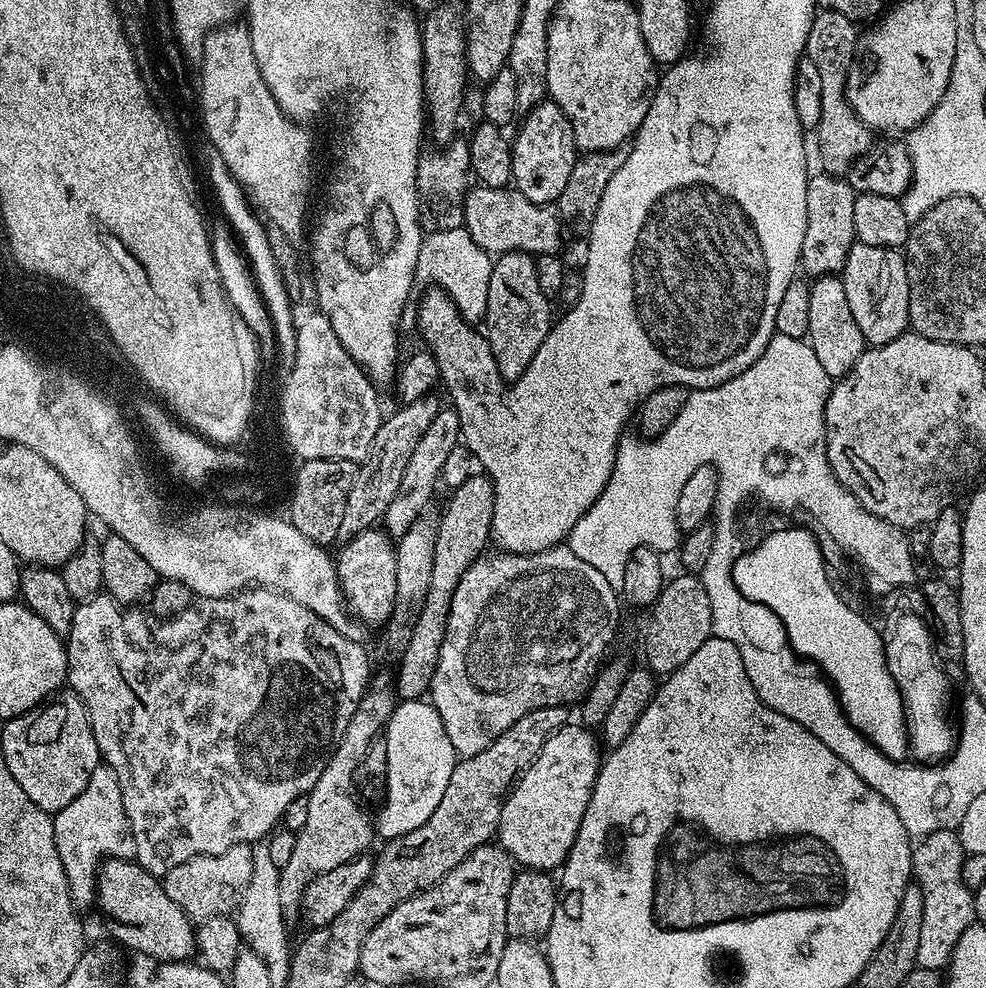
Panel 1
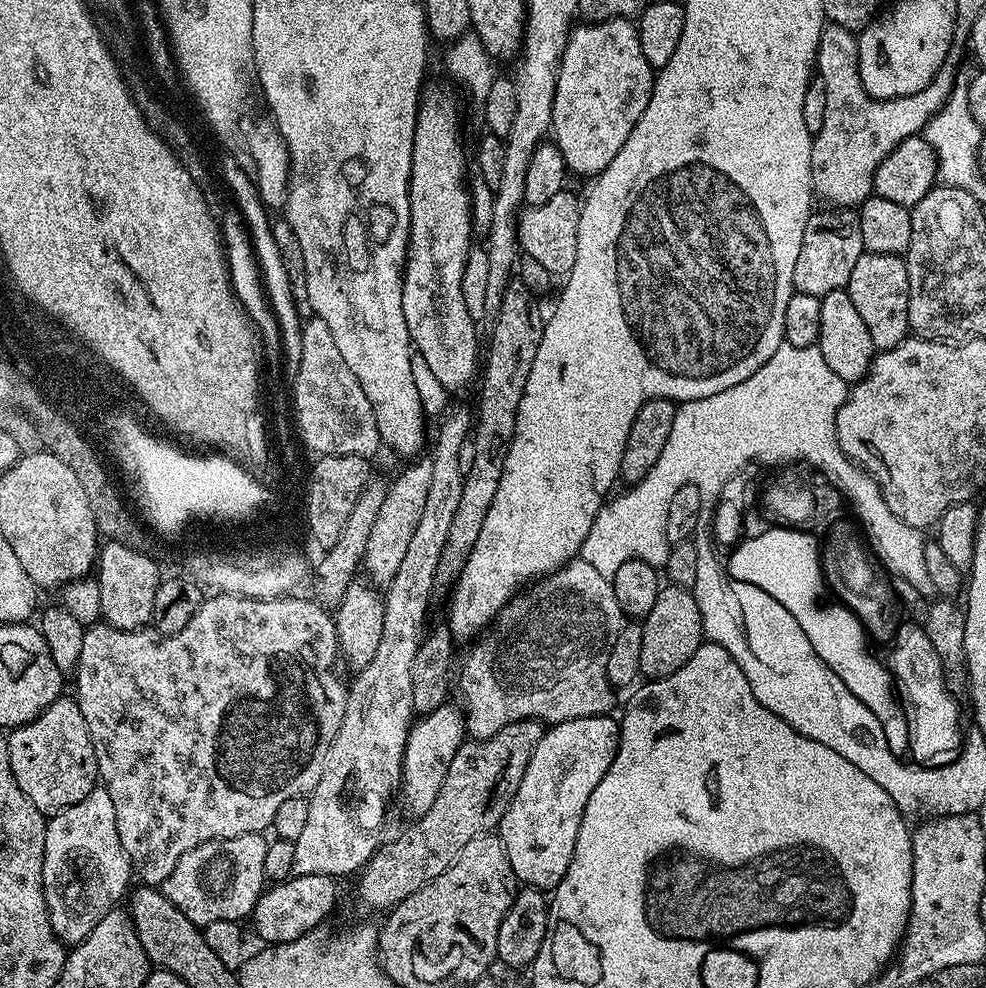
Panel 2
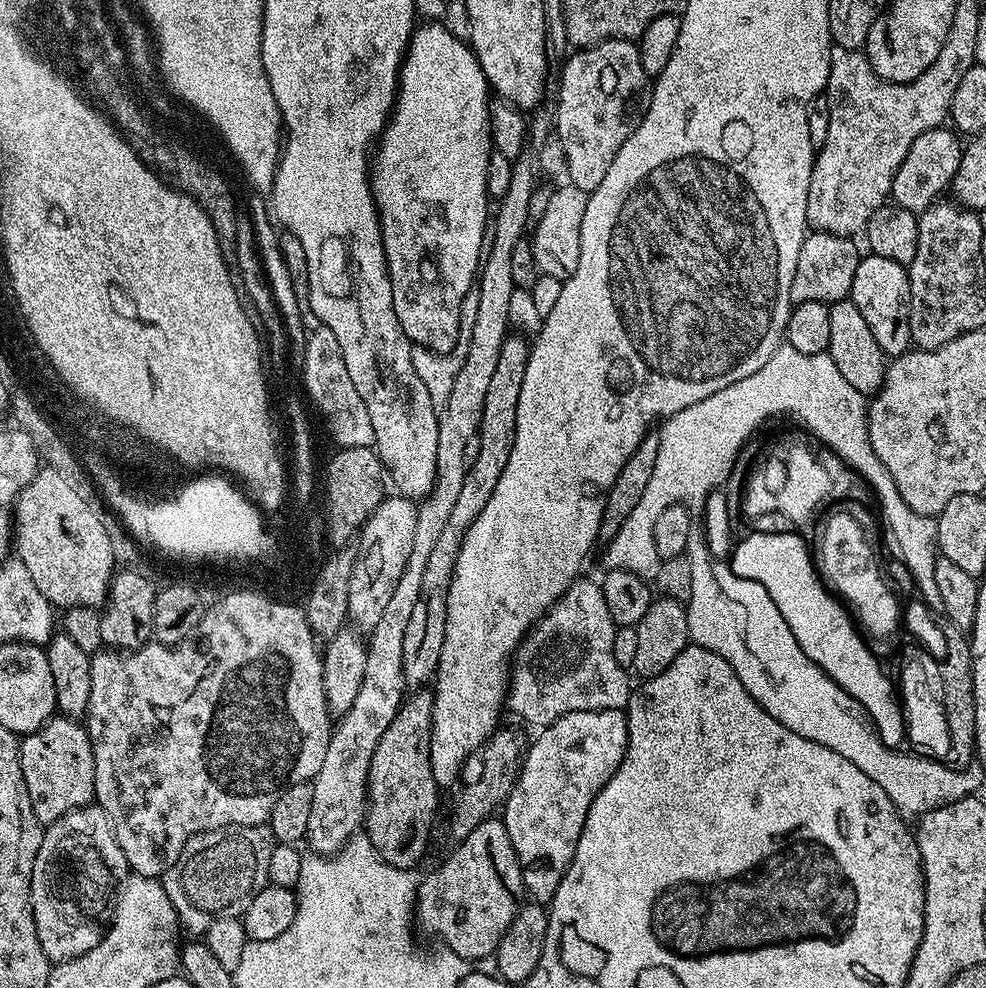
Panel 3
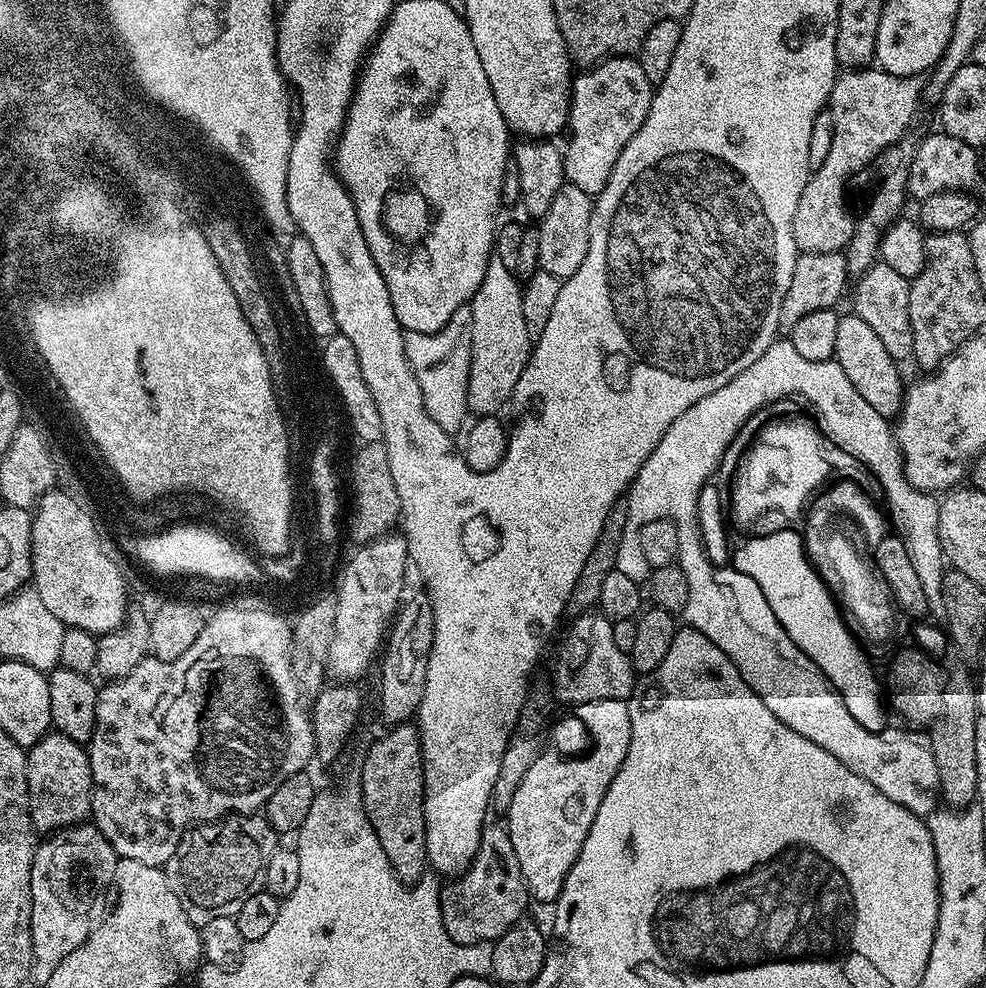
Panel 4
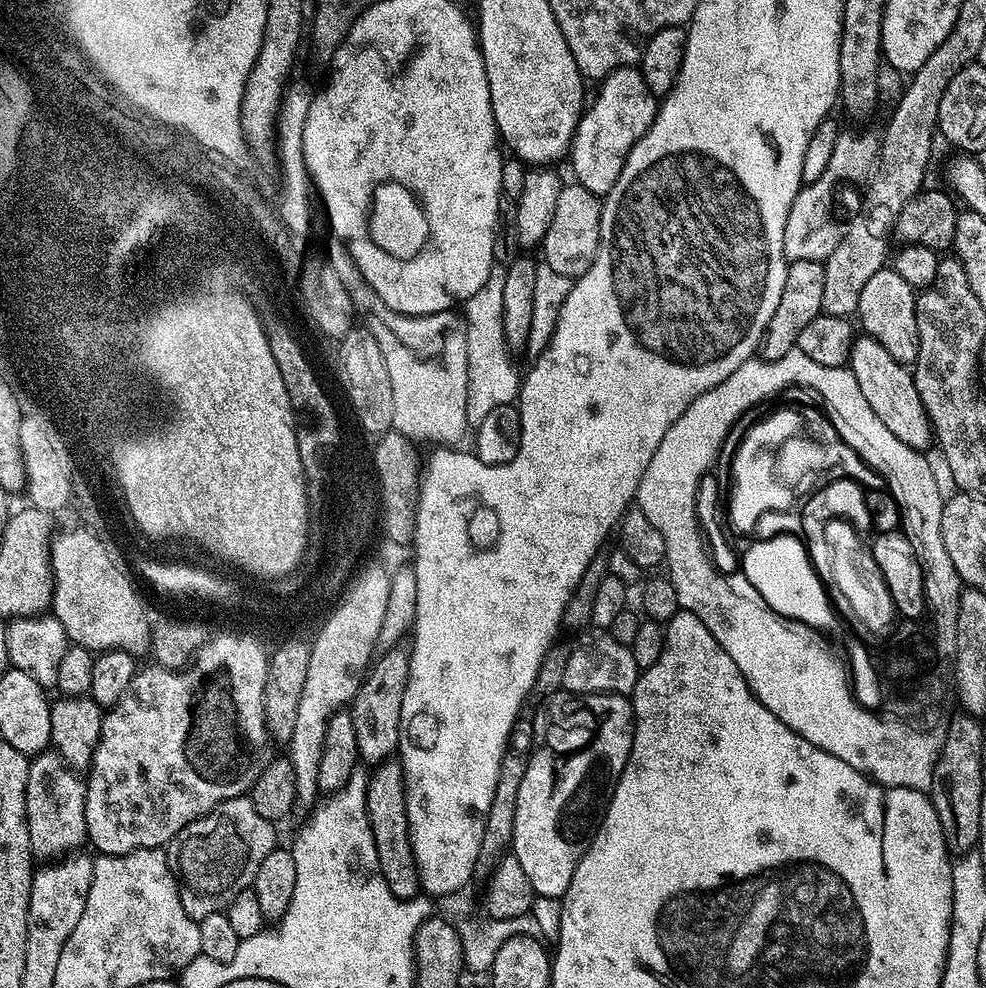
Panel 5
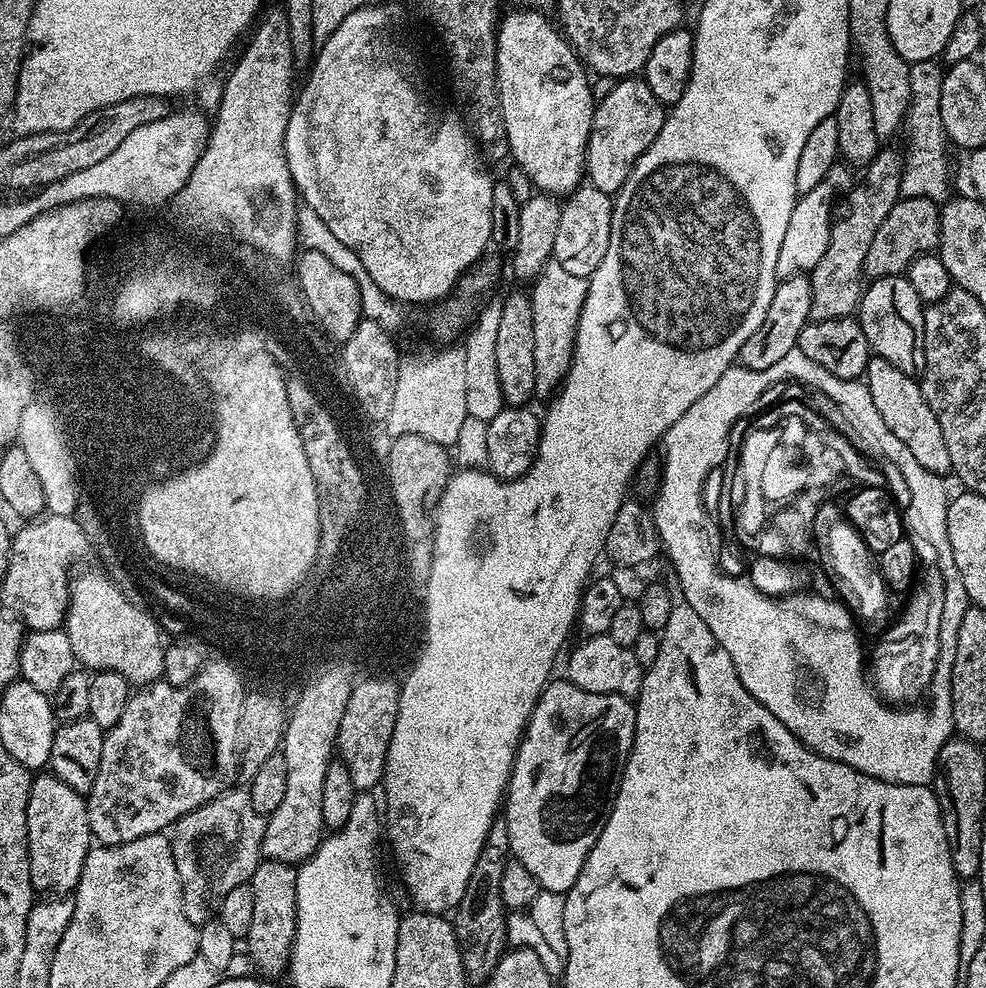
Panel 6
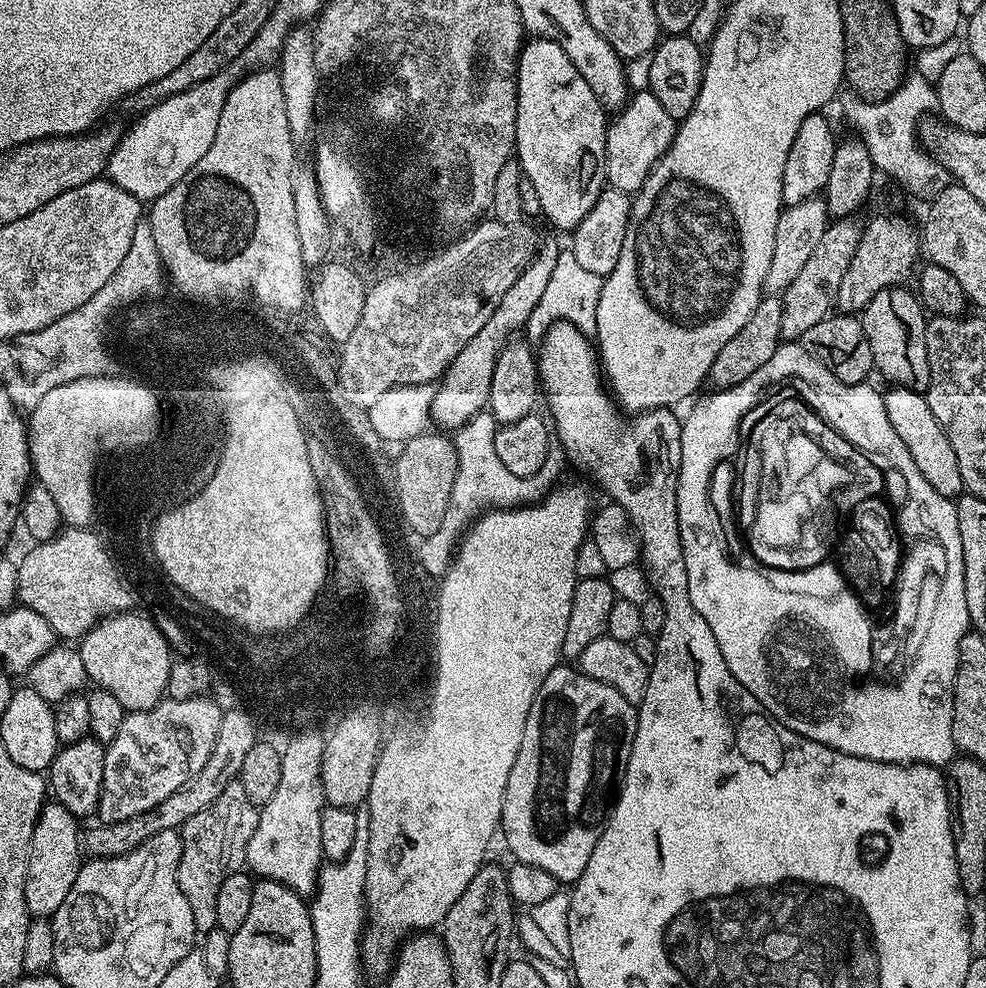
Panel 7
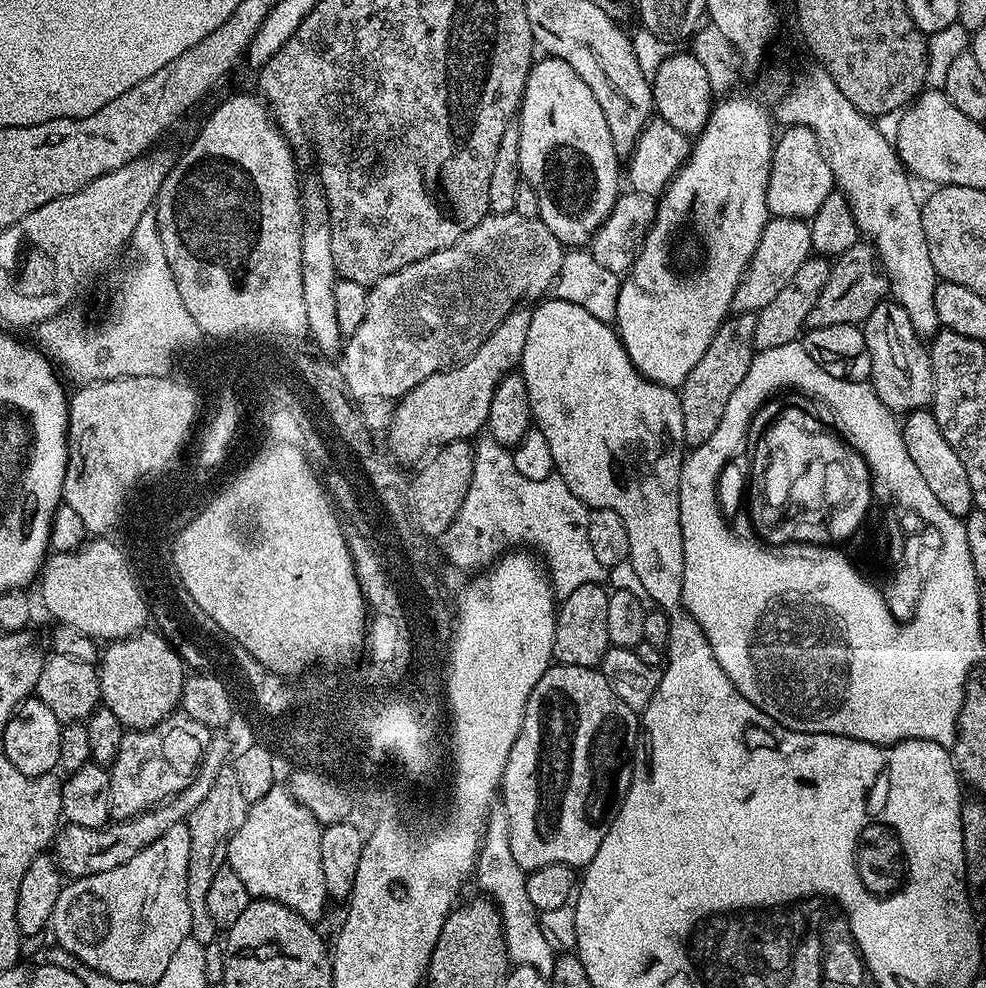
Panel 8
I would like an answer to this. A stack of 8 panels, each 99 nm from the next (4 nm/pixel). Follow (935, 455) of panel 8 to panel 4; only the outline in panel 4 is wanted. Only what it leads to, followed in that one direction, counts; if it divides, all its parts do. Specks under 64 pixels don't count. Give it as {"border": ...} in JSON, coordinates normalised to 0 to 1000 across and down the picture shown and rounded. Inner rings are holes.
{"border":[[[866,318],[853,319],[850,326],[850,339],[846,345],[847,365],[858,374],[858,383],[874,399],[885,415],[890,415],[899,423],[905,423],[912,418],[917,409],[917,398],[919,396],[919,385],[913,382],[911,366],[899,358],[899,353],[895,350],[895,345],[888,341],[886,334],[879,326],[874,326]]]}

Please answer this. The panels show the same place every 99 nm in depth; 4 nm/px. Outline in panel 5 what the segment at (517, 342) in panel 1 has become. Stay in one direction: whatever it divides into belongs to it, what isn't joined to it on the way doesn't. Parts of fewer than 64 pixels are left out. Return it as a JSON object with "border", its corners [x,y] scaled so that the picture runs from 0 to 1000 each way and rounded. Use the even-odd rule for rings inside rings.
{"border":[[[403,654],[380,665],[375,679],[365,694],[365,701],[355,714],[359,727],[359,743],[363,745],[365,769],[380,775],[395,768],[406,755],[408,704],[414,689],[415,661]]]}

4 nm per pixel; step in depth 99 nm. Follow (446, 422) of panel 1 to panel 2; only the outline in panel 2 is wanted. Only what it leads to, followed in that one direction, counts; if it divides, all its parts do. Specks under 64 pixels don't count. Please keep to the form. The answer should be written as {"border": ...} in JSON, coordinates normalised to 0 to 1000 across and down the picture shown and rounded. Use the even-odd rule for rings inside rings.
{"border":[[[422,464],[415,470],[418,471],[408,475],[402,487],[392,491],[390,508],[384,513],[375,545],[372,546],[367,575],[377,582],[376,590],[381,593],[392,593],[400,581],[404,581],[404,573],[416,553],[416,544],[420,541],[420,536],[424,536],[424,527],[428,525],[428,515],[432,512],[438,467],[434,464]]]}

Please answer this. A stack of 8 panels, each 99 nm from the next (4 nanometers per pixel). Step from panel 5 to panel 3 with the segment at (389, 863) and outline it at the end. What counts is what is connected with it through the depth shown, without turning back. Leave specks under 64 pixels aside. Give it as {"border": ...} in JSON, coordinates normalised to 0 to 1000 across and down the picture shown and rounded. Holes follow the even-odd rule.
{"border":[[[427,694],[421,697],[406,714],[404,723],[400,723],[400,731],[391,735],[391,743],[383,747],[383,759],[379,759],[379,767],[375,769],[371,844],[383,860],[383,864],[387,864],[387,868],[401,879],[421,880],[422,873],[433,864],[434,849],[438,846],[438,833],[442,830],[442,817],[446,814],[448,798],[442,793],[436,771],[441,705],[442,701],[437,695]]]}

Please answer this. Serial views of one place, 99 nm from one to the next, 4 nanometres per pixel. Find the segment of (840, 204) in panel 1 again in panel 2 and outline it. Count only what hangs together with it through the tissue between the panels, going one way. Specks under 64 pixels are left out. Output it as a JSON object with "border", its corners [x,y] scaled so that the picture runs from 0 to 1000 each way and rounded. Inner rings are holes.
{"border":[[[850,211],[836,213],[840,215],[825,214],[817,225],[817,233],[813,237],[813,253],[809,253],[809,261],[805,264],[805,281],[803,290],[813,298],[826,298],[834,301],[846,294],[859,293],[862,285],[862,276],[870,266],[870,261],[878,254],[874,245],[874,233],[872,232],[871,218],[862,211]]]}

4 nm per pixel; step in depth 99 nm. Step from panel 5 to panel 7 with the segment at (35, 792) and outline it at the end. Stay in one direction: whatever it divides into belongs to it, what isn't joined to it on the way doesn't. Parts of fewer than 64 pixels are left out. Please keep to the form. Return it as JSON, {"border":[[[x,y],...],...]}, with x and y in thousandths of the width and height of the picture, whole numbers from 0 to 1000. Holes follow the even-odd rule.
{"border":[[[49,812],[42,820],[39,832],[34,836],[34,848],[28,865],[24,894],[29,928],[52,929],[59,917],[67,913],[67,905],[71,905],[71,897],[75,897],[75,889],[79,889],[79,881],[83,873],[83,838],[77,834],[80,834],[79,827],[71,824],[67,816]]]}

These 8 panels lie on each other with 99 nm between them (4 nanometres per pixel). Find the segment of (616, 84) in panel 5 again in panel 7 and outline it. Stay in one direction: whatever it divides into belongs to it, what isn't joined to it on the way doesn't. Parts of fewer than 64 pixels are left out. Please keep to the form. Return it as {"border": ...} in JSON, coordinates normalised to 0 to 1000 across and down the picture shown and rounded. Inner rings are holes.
{"border":[[[650,91],[646,97],[645,94],[638,96],[637,104],[628,110],[626,117],[629,118],[618,124],[615,136],[615,186],[616,189],[644,196],[655,184],[665,163],[669,162],[671,156],[675,156],[675,152],[681,148],[682,141],[686,138],[688,122],[680,119],[671,103],[667,103],[667,99],[663,99],[663,95],[656,91]]]}

